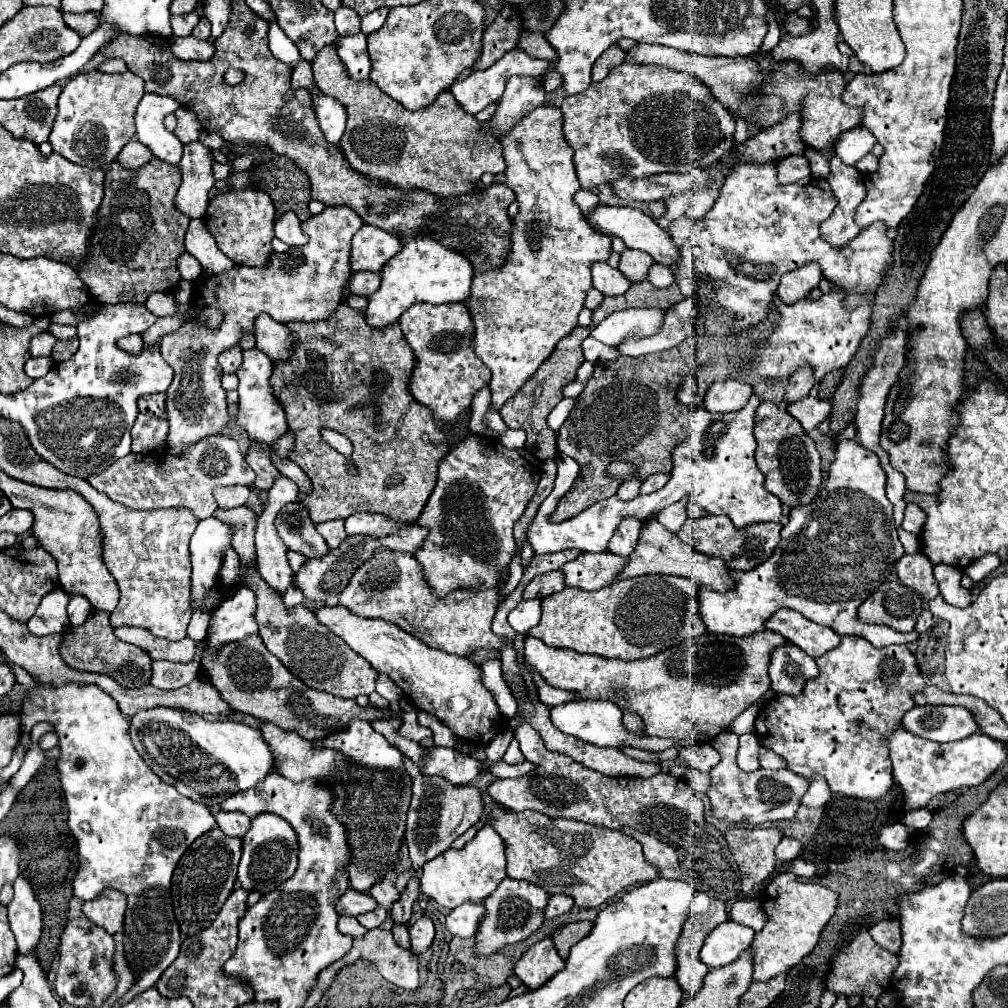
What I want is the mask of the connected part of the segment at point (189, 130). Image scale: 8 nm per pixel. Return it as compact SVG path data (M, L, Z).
M178 108L176 112L176 118L178 118L178 126L174 130L176 138L182 142L182 144L190 144L194 140L198 140L200 132L202 132L202 124L198 122L196 114L192 110L186 110L186 108Z

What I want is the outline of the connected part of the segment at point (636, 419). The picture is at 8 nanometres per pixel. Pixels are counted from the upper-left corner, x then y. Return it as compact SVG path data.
M686 338L676 348L658 352L658 354L646 354L638 358L620 356L610 362L598 362L594 368L594 378L586 384L584 392L578 396L578 404L570 412L568 420L562 424L558 432L558 452L574 458L580 466L580 474L570 488L570 492L560 500L556 512L552 514L554 522L570 520L584 512L588 506L610 498L618 490L616 480L606 478L606 466L612 460L630 460L638 466L638 476L648 478L656 472L670 472L672 470L672 450L682 438L686 436L686 422L690 408L682 406L676 400L678 382L694 368L696 362L696 342L694 338Z

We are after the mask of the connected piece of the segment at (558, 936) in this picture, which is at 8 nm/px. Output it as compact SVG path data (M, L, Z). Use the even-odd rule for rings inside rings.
M572 922L572 924L566 924L562 930L554 932L552 936L552 942L558 950L558 954L568 960L568 954L570 954L570 948L580 942L582 938L586 938L592 930L592 924L590 922Z

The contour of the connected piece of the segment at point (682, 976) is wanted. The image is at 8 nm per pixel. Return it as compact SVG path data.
M696 892L694 900L692 900L692 908L690 908L690 918L684 924L684 932L682 938L676 946L676 960L678 960L678 968L676 968L676 980L682 986L682 990L696 994L702 986L702 980L708 972L708 966L700 960L700 948L704 946L706 936L710 934L710 930L714 930L718 924L726 922L728 914L726 914L726 904L722 900L714 900L710 896L706 896L704 892Z

